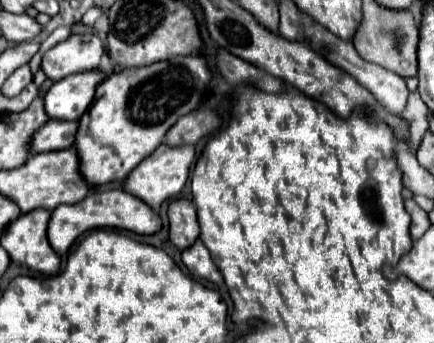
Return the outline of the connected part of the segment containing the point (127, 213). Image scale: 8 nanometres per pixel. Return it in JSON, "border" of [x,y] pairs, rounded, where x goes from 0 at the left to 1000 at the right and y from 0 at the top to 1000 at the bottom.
{"border":[[[267,548],[267,554],[207,566],[180,595],[134,601],[120,618],[120,636],[111,653],[111,700],[115,700],[115,717],[134,741],[147,741],[147,735],[157,735],[157,723],[171,711],[171,700],[180,688],[189,688],[194,676],[207,676],[207,671],[226,671],[226,665],[272,665],[272,671],[295,671],[309,682],[346,688],[373,665],[373,641],[359,618],[350,618],[350,606],[336,589],[295,566],[281,548]]]}

